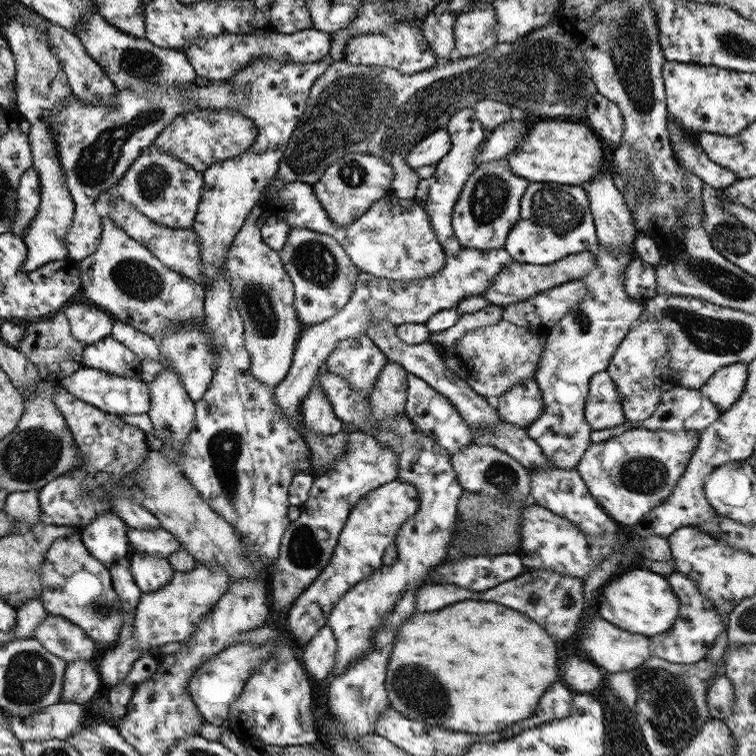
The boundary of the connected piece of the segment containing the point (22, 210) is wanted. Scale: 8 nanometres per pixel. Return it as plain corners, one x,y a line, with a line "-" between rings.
34,168
22,174
20,184
14,188
17,213
9,226
9,232
23,237
24,231
29,227
30,222
39,209
41,199
40,177

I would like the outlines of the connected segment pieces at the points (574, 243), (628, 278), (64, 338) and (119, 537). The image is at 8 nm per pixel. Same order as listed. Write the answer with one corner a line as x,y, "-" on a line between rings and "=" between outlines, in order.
530,183
522,195
518,222
506,239
505,250
514,261
547,265
598,245
587,192
581,185
=
634,258
623,272
624,290
630,299
651,299
657,295
657,276
655,265
=
62,311
56,312
54,318
31,322
25,329
22,340
15,347
37,368
41,381
58,382
84,367
82,362
84,344
71,335
67,316
=
112,510
93,518
92,523
80,529
85,547
106,566
121,562
128,554
126,523

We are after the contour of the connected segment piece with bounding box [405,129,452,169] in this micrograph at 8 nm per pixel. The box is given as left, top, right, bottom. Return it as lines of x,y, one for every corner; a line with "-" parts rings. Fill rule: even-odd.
447,130
434,132
410,150
405,156
406,165
412,169
436,165
444,158
443,156
446,156
450,148
452,148
452,139
450,139

